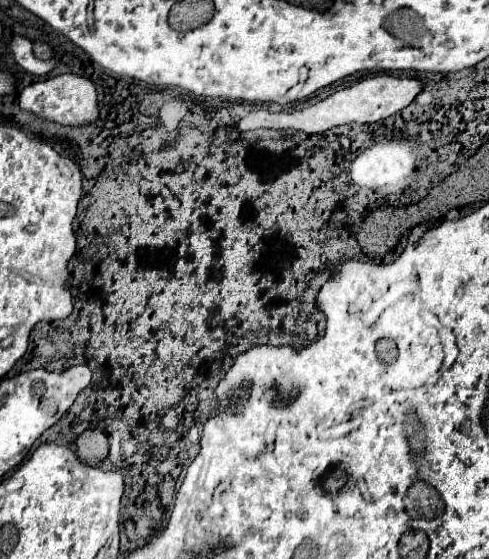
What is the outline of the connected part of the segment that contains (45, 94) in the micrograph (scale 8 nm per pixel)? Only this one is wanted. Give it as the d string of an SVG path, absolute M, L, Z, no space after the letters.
M62 74L56 78L32 82L30 86L26 86L20 92L18 104L20 104L20 110L32 112L38 118L58 122L62 126L66 126L66 124L90 124L90 122L96 122L100 116L98 94L96 94L94 84L88 78L76 76L76 74Z

